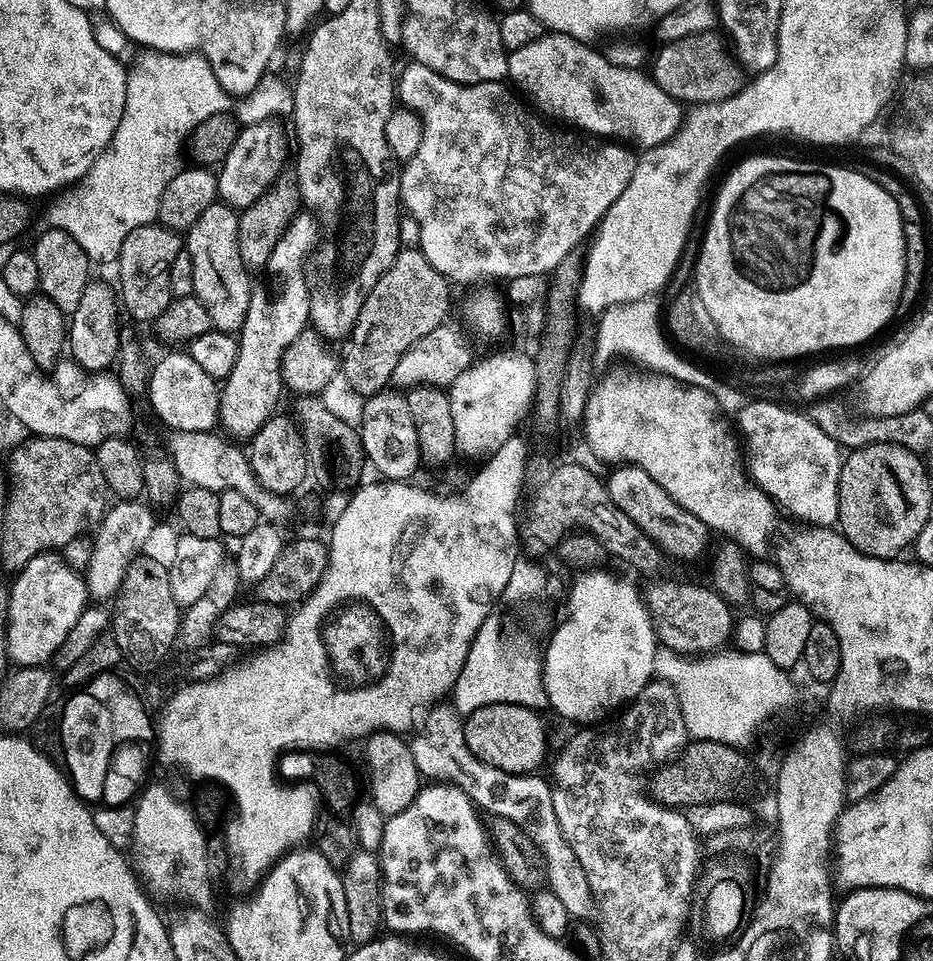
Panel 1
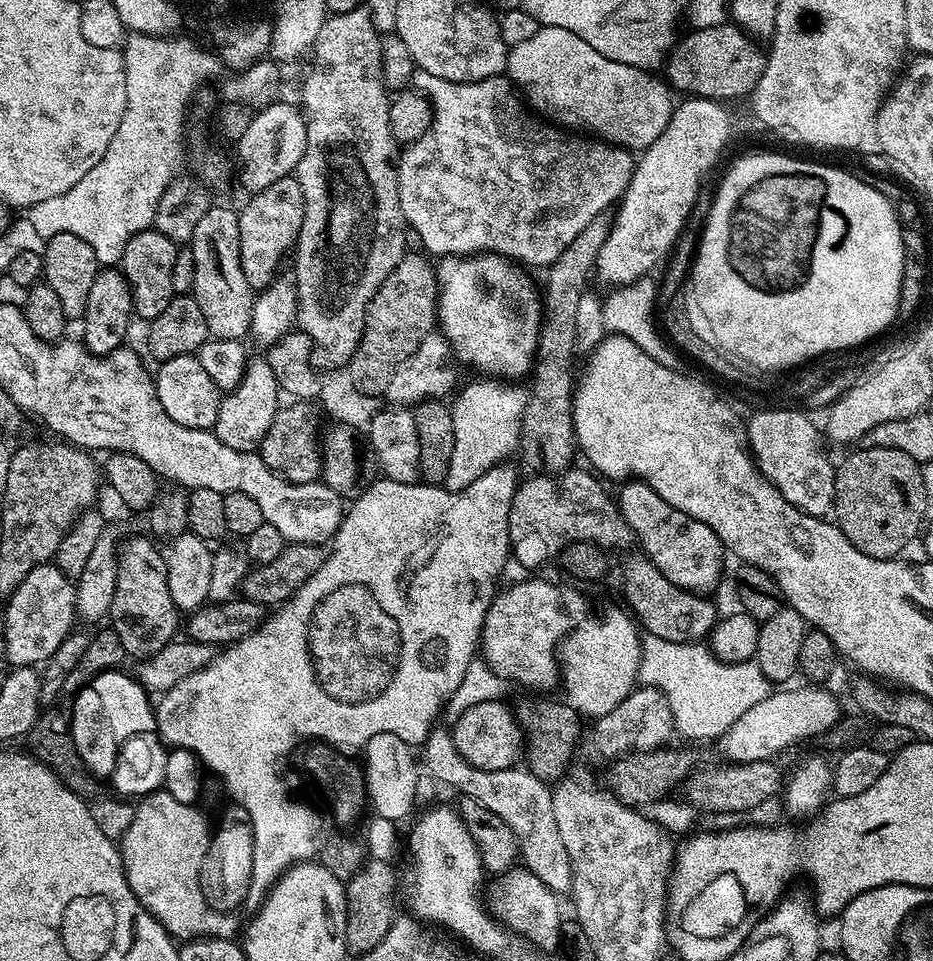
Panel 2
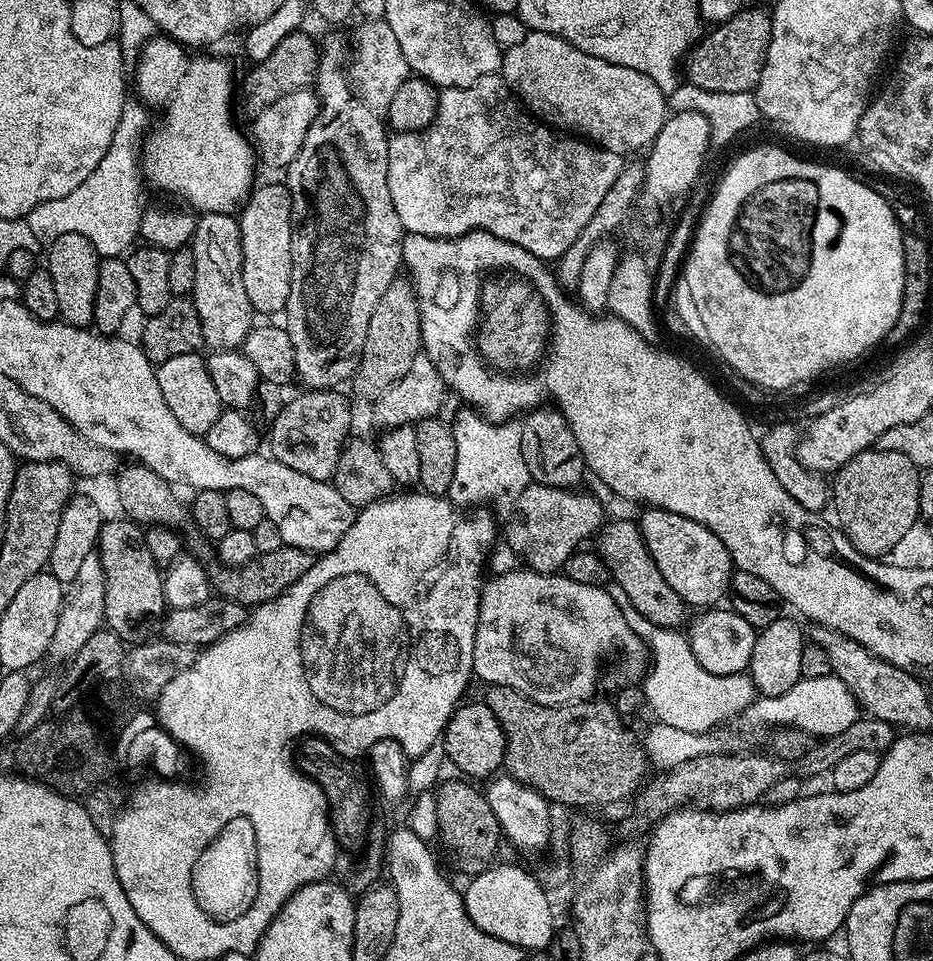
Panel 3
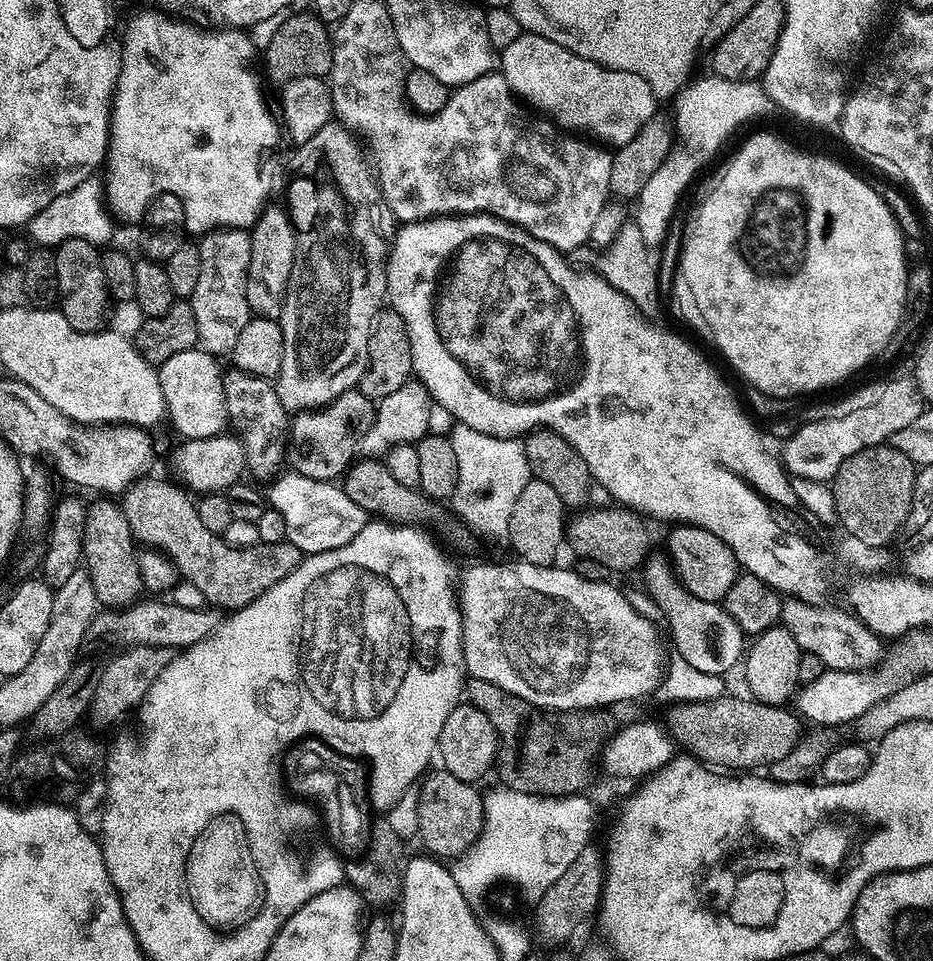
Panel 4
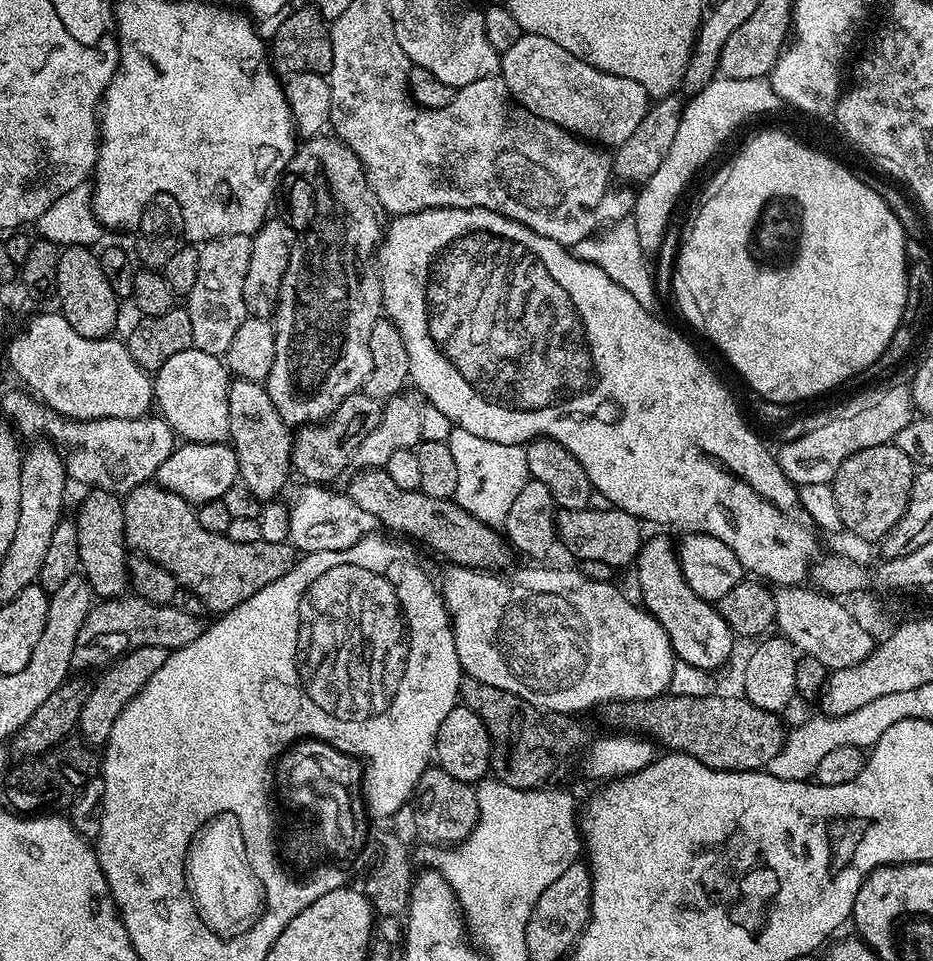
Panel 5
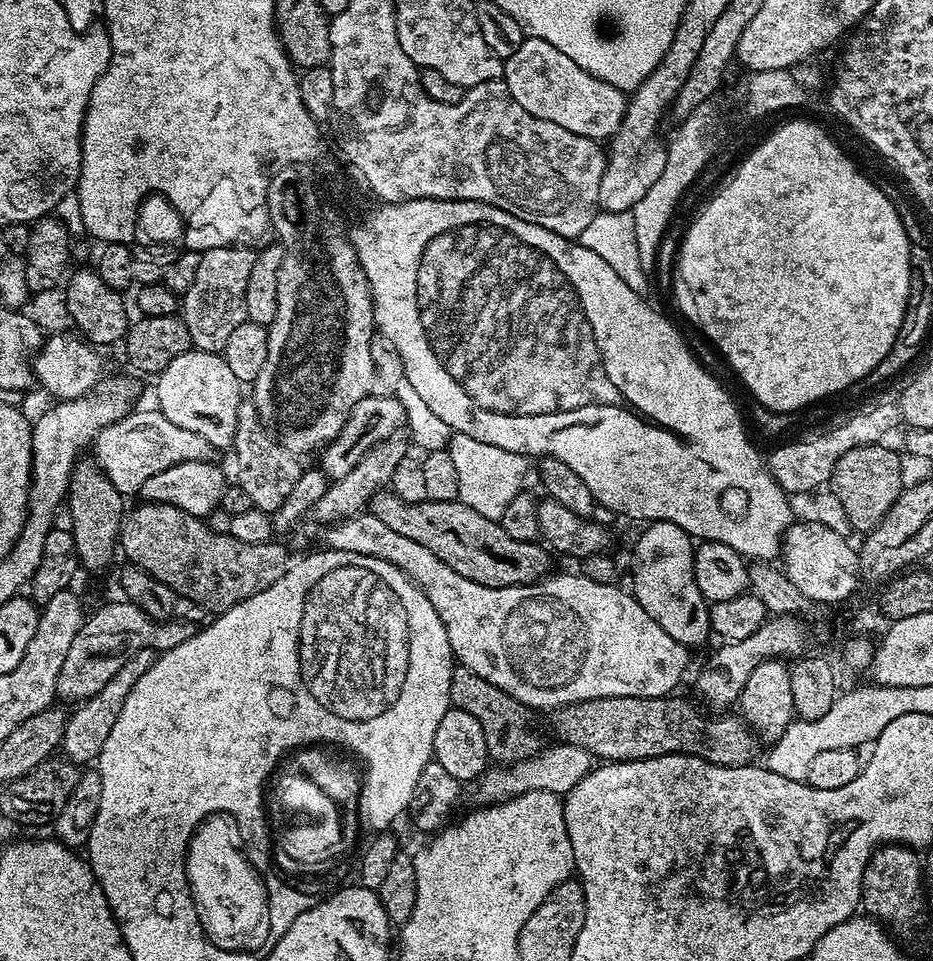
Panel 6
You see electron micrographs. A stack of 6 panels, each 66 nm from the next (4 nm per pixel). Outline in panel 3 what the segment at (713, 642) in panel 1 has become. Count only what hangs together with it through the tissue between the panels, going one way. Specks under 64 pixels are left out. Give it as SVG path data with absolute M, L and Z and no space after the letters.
M609 519L599 529L594 540L596 543L594 548L612 571L612 580L618 586L622 586L622 590L626 590L626 598L630 598L632 605L652 624L658 624L663 628L679 629L685 623L684 599L678 594L674 594L674 590L670 590L666 578L662 578L654 558L642 538L639 523L635 519L611 520Z

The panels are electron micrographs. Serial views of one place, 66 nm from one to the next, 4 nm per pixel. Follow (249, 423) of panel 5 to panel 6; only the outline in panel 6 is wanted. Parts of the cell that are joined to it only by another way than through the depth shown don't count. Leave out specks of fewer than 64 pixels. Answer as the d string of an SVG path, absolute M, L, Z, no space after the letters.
M244 402L240 405L236 437L231 451L236 452L235 483L242 490L246 490L252 507L269 514L278 510L278 506L286 502L290 490L294 490L294 482L298 482L302 464L295 454L277 442L264 419L258 414L256 405L251 402Z

